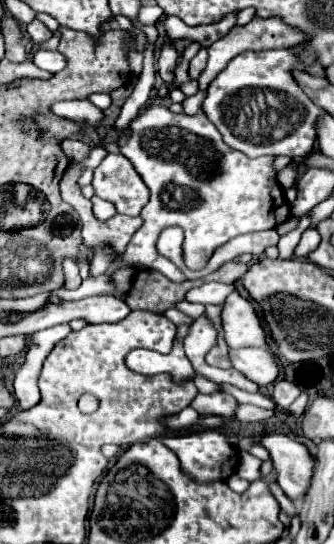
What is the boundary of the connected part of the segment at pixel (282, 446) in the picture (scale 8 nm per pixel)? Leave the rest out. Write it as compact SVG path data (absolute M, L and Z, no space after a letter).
M263 434L259 442L267 448L273 460L279 486L291 500L297 500L303 492L307 492L313 474L315 462L309 450L283 434Z

